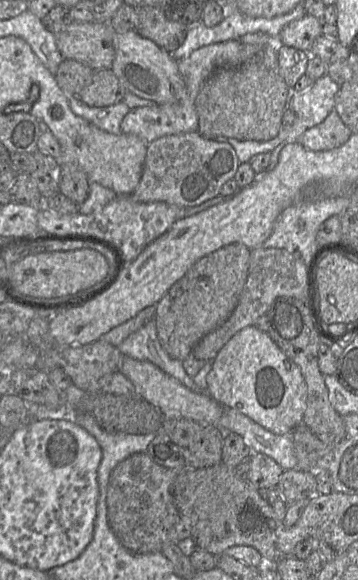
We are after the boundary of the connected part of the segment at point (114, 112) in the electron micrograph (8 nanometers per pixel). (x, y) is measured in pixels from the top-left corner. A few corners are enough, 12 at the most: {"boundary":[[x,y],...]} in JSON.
{"boundary":[[70,95],[74,114],[115,135],[130,111],[123,101],[105,107]]}

